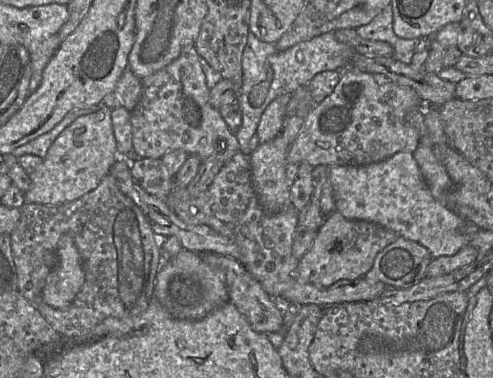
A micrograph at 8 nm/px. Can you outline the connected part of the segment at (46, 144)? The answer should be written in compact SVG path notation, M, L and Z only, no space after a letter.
M89 107L79 110L72 110L66 114L66 116L56 124L50 131L38 136L37 138L29 141L28 143L17 147L12 151L12 154L19 158L23 155L36 155L42 159L46 156L46 153L55 139L65 130L75 119L80 116L89 114L95 111L98 107Z

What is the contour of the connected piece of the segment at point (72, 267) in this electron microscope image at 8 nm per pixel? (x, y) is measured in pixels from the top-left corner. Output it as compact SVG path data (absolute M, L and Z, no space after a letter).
M69 234L60 237L57 263L48 275L42 290L43 301L63 309L71 304L85 282L81 257L74 239Z

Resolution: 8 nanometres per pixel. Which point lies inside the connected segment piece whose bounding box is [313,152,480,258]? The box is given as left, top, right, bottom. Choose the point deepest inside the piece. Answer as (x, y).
(392, 193)

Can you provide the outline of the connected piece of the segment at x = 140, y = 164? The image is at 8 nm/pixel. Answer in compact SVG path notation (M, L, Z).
M241 151L233 155L209 188L197 197L191 196L187 188L174 185L173 178L168 178L162 171L161 159L137 159L130 166L130 173L146 192L164 201L184 223L207 225L233 241L240 251L239 262L281 306L317 304L329 307L346 302L370 301L388 289L383 282L369 282L364 277L339 280L324 288L299 282L295 277L299 260L292 254L293 233L298 226L299 211L292 205L276 214L263 210L252 186L250 158Z

